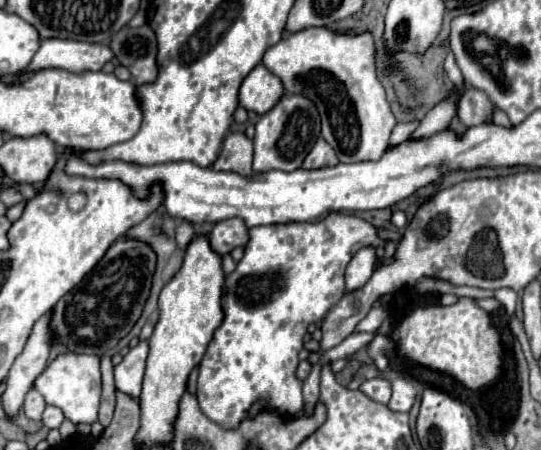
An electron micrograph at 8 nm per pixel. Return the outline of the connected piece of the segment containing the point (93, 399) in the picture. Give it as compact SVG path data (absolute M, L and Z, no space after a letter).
M65 353L59 355L37 379L33 385L47 401L47 405L59 407L69 421L75 425L87 423L93 425L97 421L99 401L101 401L101 371L99 371L99 357L95 355L75 355Z

